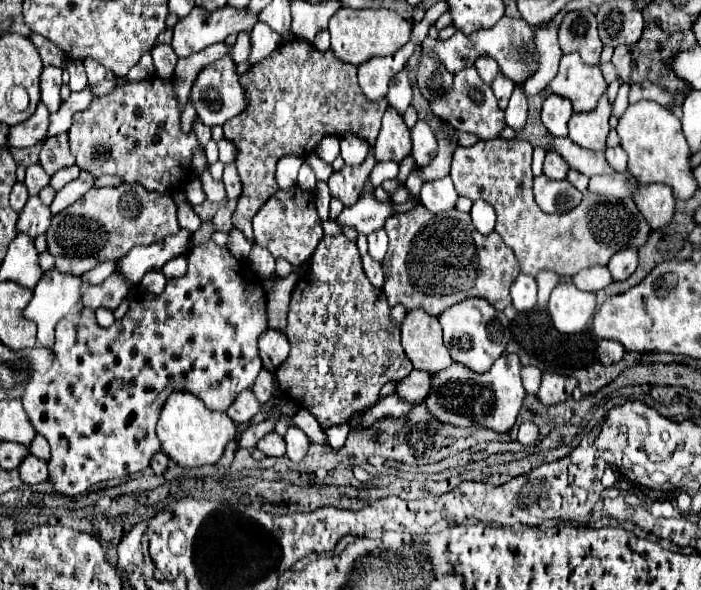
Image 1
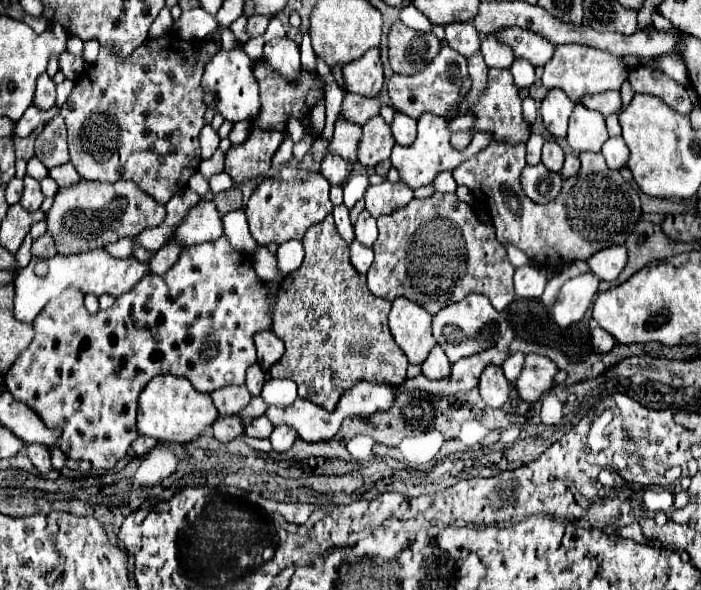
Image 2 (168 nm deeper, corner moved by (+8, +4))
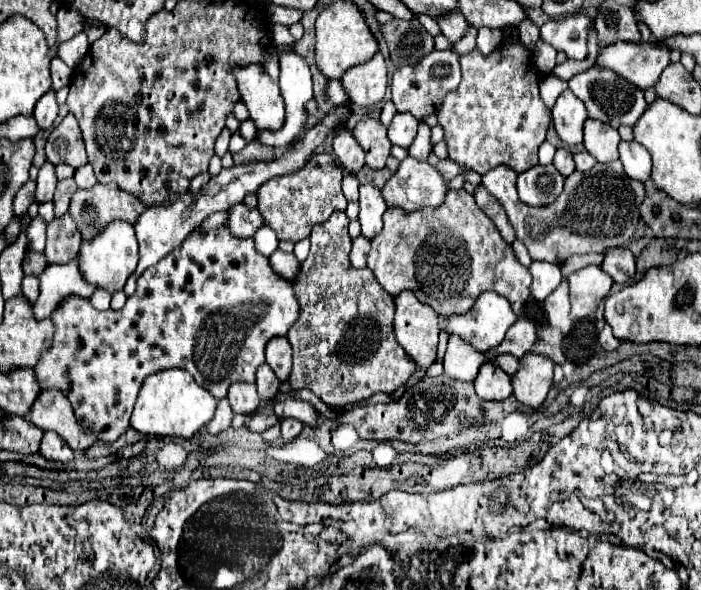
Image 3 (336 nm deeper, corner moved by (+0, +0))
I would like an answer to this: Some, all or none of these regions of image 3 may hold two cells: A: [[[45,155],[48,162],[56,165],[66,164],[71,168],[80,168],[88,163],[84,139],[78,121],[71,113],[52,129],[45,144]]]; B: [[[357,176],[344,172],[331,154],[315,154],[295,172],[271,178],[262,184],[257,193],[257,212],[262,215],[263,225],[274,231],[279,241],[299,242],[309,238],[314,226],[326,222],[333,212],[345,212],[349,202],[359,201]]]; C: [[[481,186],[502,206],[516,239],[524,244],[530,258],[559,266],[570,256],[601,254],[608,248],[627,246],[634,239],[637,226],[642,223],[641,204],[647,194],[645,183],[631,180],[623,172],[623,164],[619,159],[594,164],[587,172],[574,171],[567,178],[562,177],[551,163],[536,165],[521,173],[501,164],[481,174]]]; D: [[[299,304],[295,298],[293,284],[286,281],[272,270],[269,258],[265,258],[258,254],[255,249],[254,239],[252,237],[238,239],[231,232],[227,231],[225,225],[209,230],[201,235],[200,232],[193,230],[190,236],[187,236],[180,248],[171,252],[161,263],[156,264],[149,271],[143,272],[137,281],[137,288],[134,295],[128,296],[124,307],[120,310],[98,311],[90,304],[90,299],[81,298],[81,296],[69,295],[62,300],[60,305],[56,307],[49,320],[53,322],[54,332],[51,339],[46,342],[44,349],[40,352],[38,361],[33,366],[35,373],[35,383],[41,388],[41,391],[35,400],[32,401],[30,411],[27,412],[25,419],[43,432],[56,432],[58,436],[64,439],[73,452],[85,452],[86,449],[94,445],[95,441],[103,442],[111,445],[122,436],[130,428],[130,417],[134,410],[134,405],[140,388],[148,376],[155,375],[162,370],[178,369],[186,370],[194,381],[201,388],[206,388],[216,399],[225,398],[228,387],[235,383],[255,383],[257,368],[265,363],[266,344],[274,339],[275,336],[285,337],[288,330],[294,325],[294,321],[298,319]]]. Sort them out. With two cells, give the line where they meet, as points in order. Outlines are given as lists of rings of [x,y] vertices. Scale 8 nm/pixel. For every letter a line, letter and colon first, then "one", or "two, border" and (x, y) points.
A: one
B: two, border (344, 172), (340, 187), (343, 196), (348, 202)
C: two, border (519, 173), (515, 184), (517, 195), (529, 205), (551, 203), (561, 191), (565, 178)
D: two, border (41, 391), (59, 390), (69, 402), (76, 423), (85, 432), (92, 434), (96, 440)

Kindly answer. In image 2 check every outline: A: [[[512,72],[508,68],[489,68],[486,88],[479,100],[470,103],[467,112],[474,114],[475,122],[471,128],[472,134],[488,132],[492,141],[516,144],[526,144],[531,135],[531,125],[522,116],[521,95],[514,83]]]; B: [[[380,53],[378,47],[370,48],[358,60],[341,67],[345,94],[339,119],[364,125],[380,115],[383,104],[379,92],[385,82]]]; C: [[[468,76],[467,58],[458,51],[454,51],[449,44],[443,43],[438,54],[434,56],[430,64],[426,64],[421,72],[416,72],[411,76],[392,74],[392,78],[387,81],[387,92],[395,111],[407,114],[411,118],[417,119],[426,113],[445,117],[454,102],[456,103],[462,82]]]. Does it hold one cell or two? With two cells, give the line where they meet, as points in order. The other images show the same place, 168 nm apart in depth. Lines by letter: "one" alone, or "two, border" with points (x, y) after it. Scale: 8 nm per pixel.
A: one
B: two, border (345, 93), (357, 93), (366, 97), (378, 95)
C: one

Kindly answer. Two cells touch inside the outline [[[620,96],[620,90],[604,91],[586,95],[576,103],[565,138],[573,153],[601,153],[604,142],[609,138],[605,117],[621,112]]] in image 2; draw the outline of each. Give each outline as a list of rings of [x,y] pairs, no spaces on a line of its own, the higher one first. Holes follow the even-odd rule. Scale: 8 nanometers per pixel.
[[[620,90],[599,92],[597,95],[586,95],[579,101],[590,110],[598,110],[604,117],[619,114],[622,108]]]
[[[576,103],[569,118],[569,128],[565,141],[573,153],[601,153],[602,146],[609,135],[605,117],[598,110],[590,110]]]

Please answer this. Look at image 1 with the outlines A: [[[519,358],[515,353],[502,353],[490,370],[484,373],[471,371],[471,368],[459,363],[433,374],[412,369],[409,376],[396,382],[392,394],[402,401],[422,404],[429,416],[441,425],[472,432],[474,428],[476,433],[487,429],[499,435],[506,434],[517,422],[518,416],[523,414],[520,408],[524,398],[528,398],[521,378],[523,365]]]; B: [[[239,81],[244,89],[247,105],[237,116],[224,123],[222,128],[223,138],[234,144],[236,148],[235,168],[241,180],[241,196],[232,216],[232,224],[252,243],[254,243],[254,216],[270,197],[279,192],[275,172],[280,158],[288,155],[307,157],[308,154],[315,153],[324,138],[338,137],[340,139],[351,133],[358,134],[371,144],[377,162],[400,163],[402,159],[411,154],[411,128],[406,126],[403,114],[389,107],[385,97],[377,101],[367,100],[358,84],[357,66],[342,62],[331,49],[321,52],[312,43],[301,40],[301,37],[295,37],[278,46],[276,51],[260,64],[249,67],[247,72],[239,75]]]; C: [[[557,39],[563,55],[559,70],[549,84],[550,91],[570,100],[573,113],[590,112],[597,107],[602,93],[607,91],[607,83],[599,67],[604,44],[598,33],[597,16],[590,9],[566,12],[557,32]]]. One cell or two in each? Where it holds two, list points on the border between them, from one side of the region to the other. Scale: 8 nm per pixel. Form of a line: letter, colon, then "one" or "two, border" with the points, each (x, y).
A: two, border (432, 374), (430, 376), (429, 389), (422, 399), (422, 403)
B: two, border (389, 107), (381, 117), (379, 131), (372, 145)
C: two, border (563, 54), (575, 51), (586, 63), (598, 65)

